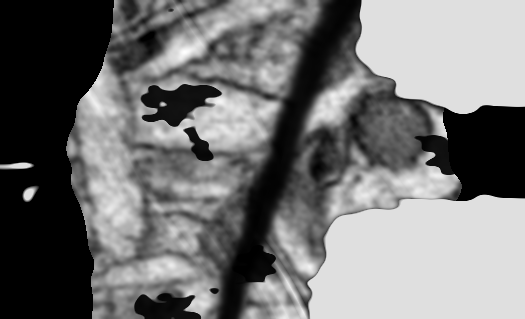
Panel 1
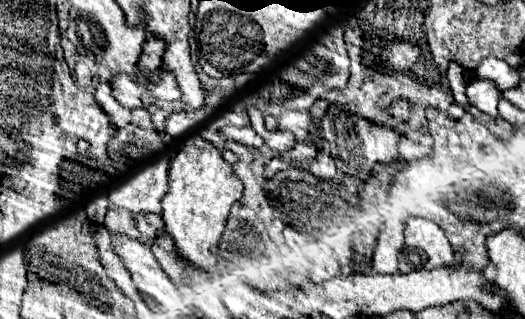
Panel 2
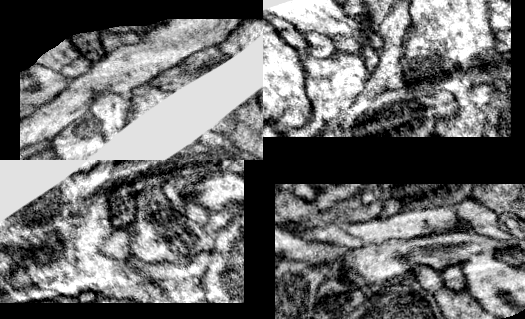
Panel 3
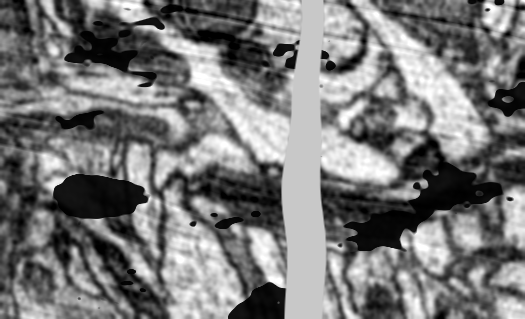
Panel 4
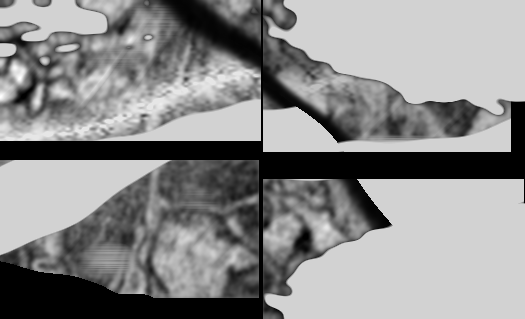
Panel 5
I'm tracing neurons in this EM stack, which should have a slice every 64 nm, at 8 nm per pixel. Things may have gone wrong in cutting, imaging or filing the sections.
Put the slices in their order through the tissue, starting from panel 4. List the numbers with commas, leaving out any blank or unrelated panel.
4, 1, 3, 2, 5

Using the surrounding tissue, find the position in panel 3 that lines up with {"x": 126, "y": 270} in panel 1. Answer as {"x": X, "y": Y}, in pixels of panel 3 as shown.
{"x": 94, "y": 86}

